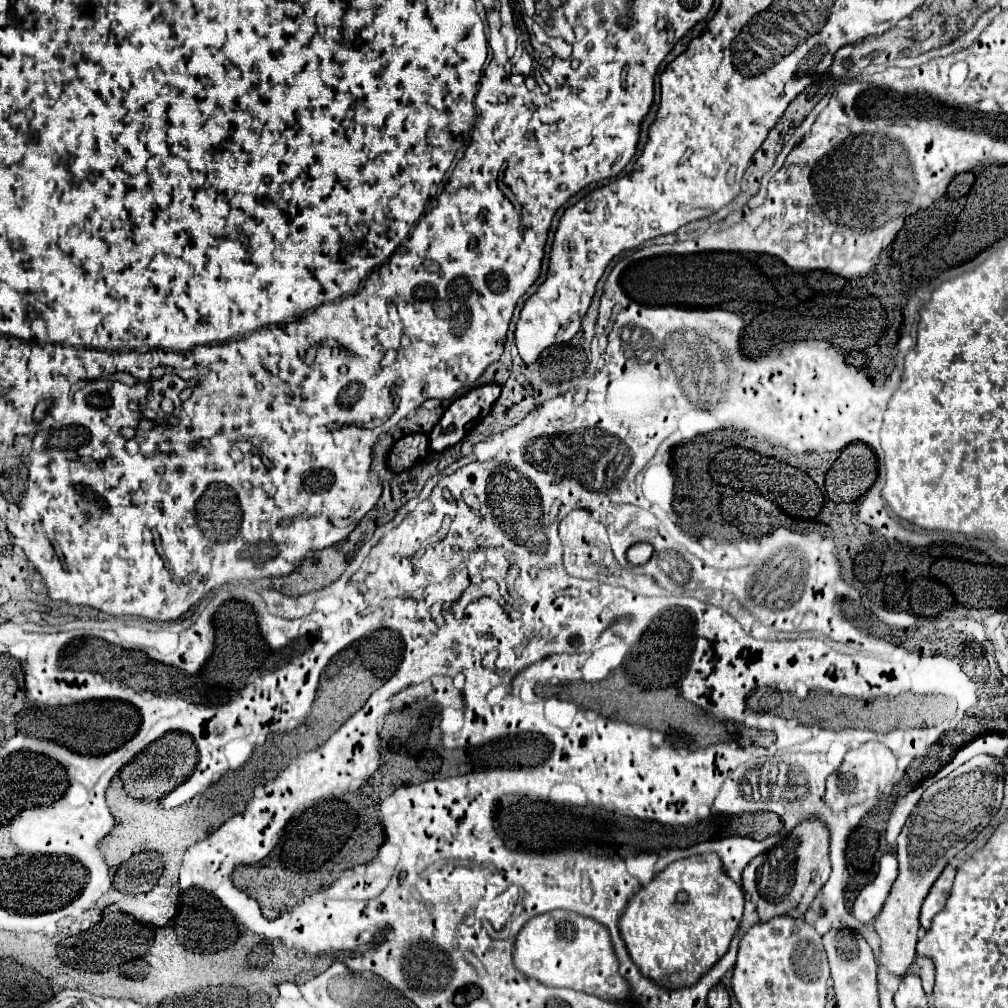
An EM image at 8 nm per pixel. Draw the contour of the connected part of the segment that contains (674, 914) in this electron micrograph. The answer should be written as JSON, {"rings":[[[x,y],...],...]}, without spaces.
{"rings":[[[700,854],[672,862],[648,886],[632,896],[622,918],[620,934],[640,972],[662,988],[682,988],[696,984],[718,960],[728,952],[728,946],[740,926],[744,912],[744,892],[734,884],[716,854]]]}

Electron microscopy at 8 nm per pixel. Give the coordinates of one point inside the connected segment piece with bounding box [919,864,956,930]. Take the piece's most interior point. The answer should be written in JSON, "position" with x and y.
{"position":[935,901]}

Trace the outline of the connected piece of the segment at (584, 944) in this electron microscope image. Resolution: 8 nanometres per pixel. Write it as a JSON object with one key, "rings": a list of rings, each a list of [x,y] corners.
{"rings":[[[554,910],[528,920],[514,942],[514,966],[546,986],[568,986],[606,1000],[630,1000],[630,988],[618,972],[610,932],[596,920],[574,912]]]}

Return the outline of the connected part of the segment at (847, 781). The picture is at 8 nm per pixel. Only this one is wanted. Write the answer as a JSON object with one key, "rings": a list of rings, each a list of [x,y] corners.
{"rings":[[[866,742],[856,750],[850,750],[842,762],[842,766],[832,772],[826,780],[826,804],[832,812],[848,810],[850,806],[862,804],[868,798],[880,796],[892,782],[896,774],[896,756],[880,742]]]}

